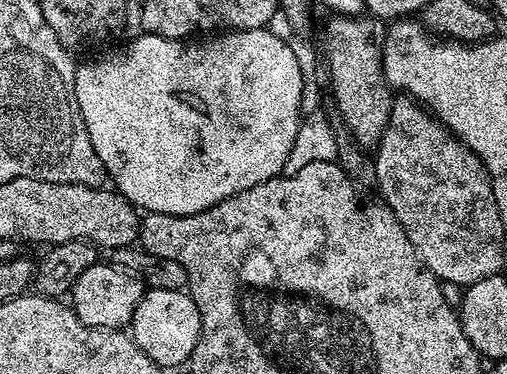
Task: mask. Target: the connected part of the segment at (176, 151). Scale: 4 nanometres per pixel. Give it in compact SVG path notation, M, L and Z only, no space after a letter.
M267 28L227 30L200 40L203 40L200 44L191 44L195 42L170 40L164 36L139 36L135 40L120 43L116 52L100 60L80 63L75 70L75 97L83 115L85 130L89 130L89 142L93 142L93 150L97 150L97 158L101 158L104 173L115 183L112 184L114 191L144 213L160 212L174 216L197 214L217 206L217 202L233 194L241 194L241 190L249 190L249 186L271 180L283 172L289 150L293 150L293 142L297 138L301 123L299 107L303 104L303 68L299 65L298 54Z

